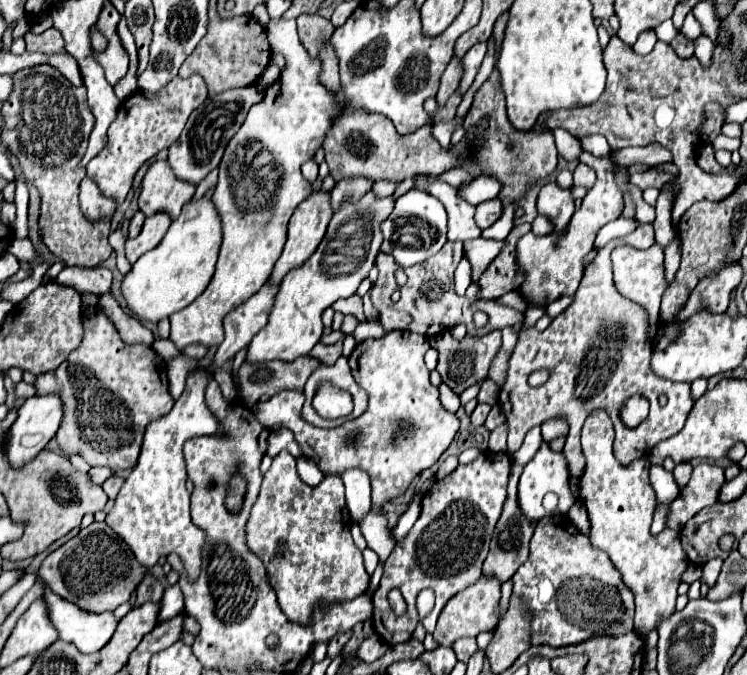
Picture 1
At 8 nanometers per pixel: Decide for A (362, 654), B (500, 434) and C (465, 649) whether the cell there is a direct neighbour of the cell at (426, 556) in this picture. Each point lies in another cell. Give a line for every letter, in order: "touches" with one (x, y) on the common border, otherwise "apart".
A: touches (382, 640)
B: touches (496, 452)
C: apart

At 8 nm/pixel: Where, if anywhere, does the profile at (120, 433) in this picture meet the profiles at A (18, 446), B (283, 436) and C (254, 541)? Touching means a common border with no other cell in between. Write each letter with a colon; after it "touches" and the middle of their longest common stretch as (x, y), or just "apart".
A: touches (62, 405)
B: apart
C: apart

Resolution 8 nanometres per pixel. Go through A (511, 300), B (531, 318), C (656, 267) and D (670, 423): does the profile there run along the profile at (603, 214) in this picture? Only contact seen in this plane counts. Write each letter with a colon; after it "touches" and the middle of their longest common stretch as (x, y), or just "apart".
A: touches (523, 297)
B: touches (537, 306)
C: apart
D: touches (580, 282)

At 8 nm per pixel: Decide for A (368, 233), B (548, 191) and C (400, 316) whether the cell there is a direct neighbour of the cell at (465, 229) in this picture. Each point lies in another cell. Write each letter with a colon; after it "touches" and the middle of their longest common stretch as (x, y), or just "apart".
A: apart
B: apart
C: touches (454, 240)

